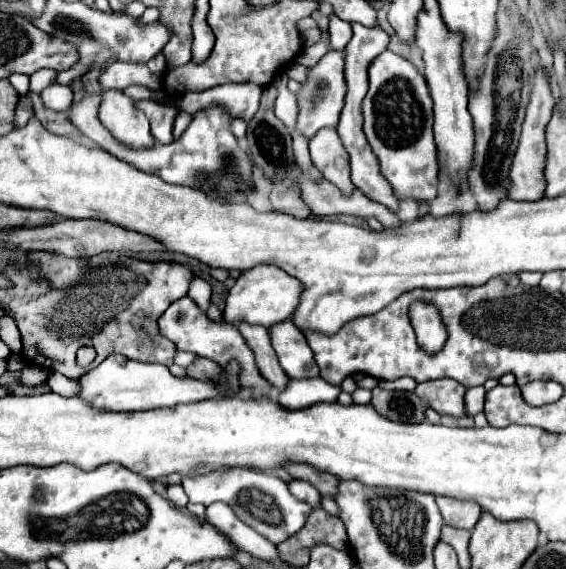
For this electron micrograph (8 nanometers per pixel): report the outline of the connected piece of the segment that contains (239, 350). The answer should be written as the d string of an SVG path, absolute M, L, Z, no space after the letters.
M183 297L183 299L171 303L169 309L159 317L157 327L159 327L159 333L163 337L167 337L169 341L173 341L179 351L189 351L189 353L195 353L199 357L207 357L207 359L219 363L221 367L225 367L229 363L241 365L239 383L241 383L243 389L251 391L251 395L255 399L267 397L267 393L271 391L271 385L267 383L267 379L263 379L263 375L259 375L259 369L255 367L255 355L247 347L247 343L241 337L239 329L235 325L231 325L231 323L225 323L225 321L223 323L211 321L205 313L201 313L197 309L197 305L189 297Z

